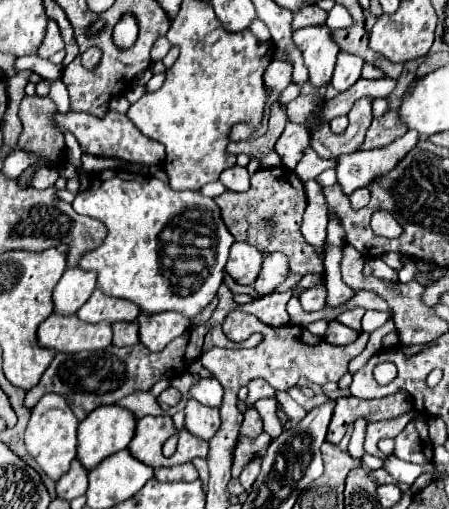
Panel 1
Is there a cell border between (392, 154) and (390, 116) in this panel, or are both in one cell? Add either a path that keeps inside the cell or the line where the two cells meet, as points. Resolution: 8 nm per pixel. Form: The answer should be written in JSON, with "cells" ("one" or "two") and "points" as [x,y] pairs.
{"cells":"two","points":[[358,150],[366,151],[371,149],[378,149],[379,147],[386,147],[387,145],[393,143],[395,139],[402,137],[408,130]]}

